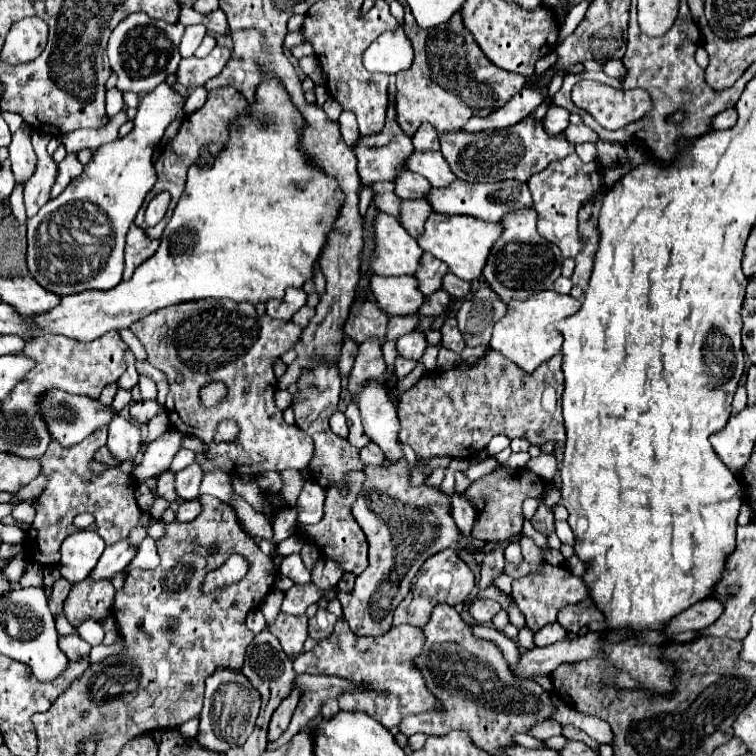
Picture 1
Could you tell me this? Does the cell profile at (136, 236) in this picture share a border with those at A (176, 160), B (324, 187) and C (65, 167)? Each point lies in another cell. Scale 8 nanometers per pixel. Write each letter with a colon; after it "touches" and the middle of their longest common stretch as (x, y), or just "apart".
A: touches (147, 234)
B: touches (151, 255)
C: apart

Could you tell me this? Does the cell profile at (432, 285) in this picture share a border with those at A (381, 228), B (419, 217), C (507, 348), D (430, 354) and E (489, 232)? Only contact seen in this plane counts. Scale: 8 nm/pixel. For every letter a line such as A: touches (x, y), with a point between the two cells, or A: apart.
A: touches (418, 264)
B: apart
C: apart
D: apart
E: touches (438, 258)

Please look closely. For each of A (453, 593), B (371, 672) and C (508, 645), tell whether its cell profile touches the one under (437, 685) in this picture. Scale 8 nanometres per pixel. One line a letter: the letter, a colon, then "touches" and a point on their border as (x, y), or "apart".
A: touches (433, 609)
B: touches (423, 680)
C: touches (494, 644)

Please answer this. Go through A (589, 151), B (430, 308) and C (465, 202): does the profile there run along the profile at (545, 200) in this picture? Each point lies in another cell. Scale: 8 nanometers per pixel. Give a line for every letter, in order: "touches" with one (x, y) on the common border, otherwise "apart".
A: touches (582, 160)
B: apart
C: touches (530, 194)

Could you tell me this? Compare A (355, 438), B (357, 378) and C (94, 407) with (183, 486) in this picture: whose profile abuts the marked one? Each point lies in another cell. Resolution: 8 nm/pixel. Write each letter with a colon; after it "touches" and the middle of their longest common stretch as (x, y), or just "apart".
A: apart
B: apart
C: apart

